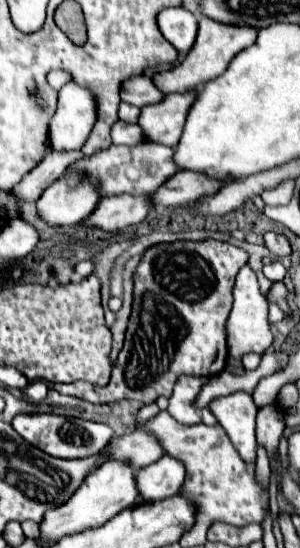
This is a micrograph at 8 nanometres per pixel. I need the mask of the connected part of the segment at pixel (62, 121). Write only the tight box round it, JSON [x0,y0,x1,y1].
[50,82,96,150]

